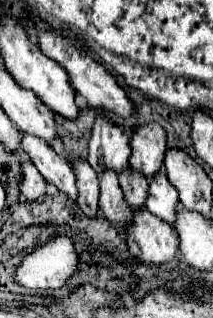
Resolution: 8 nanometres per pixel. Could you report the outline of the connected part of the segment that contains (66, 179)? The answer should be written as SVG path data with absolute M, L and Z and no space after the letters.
M23 133L23 149L51 185L55 185L71 201L77 201L77 179L69 161L57 155L45 141L39 141L39 137L31 137L27 133Z

